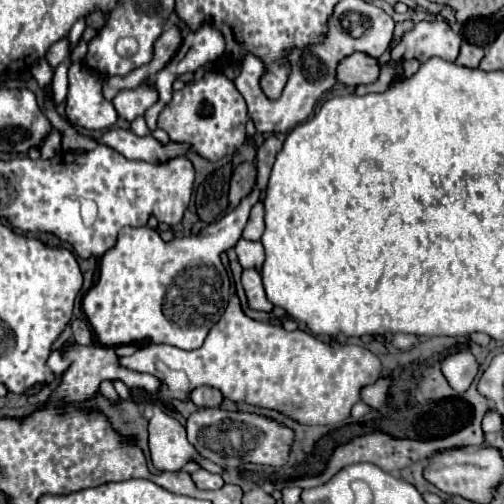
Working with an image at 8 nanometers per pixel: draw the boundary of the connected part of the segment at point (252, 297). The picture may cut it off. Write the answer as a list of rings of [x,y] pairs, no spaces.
[[[245,269],[241,283],[243,283],[243,289],[247,293],[251,309],[257,309],[257,311],[271,311],[273,309],[271,301],[265,297],[261,275],[257,273],[257,269]]]

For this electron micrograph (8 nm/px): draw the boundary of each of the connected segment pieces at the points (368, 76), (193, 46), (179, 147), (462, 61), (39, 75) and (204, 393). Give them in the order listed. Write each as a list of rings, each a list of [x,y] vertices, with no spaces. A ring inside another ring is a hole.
[[[361,51],[345,57],[337,67],[337,79],[351,87],[361,83],[365,85],[375,83],[379,73],[381,73],[381,63],[371,55],[363,55]]]
[[[205,25],[197,33],[189,33],[183,39],[179,51],[173,55],[167,67],[157,73],[155,85],[159,91],[159,103],[151,105],[145,111],[145,119],[151,131],[157,127],[157,115],[171,101],[171,95],[173,95],[171,83],[175,81],[175,77],[181,73],[189,73],[189,71],[193,73],[195,69],[203,67],[209,61],[217,61],[223,55],[223,51],[225,51],[223,35],[215,31],[211,25]]]
[[[113,127],[99,137],[99,143],[105,143],[125,155],[127,159],[141,159],[149,163],[161,163],[179,155],[187,155],[191,147],[187,143],[161,143],[153,135],[137,137],[133,131]]]
[[[463,43],[461,53],[459,53],[455,63],[461,65],[461,67],[467,67],[467,69],[477,69],[481,59],[483,59],[483,49],[481,47],[471,45],[471,43]]]
[[[41,59],[41,61],[37,61],[37,63],[33,65],[31,75],[37,79],[37,83],[39,83],[41,87],[45,87],[45,85],[49,85],[51,79],[53,79],[53,69],[47,65],[45,59]]]
[[[197,387],[189,393],[189,399],[197,407],[221,407],[223,403],[223,395],[221,391],[215,391],[215,387]]]

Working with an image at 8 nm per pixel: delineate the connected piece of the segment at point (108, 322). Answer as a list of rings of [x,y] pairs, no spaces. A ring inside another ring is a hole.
[[[271,135],[257,153],[257,185],[241,205],[221,217],[217,223],[207,225],[199,235],[175,237],[165,243],[157,231],[149,227],[123,227],[111,251],[101,257],[99,281],[87,291],[83,311],[93,325],[95,339],[101,345],[123,343],[167,343],[181,349],[197,349],[203,345],[207,331],[221,319],[227,303],[231,281],[219,255],[235,247],[247,223],[253,203],[265,189],[275,155],[283,143]]]

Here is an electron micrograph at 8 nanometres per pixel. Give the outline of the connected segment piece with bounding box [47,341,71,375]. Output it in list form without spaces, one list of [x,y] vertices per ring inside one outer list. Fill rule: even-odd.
[[[71,341],[63,343],[59,349],[55,349],[55,351],[51,352],[47,360],[48,367],[55,375],[61,375],[61,373],[67,369],[67,361],[63,359],[63,347],[69,347],[69,345],[71,345]]]

